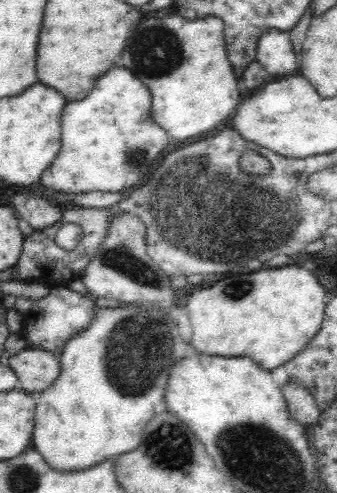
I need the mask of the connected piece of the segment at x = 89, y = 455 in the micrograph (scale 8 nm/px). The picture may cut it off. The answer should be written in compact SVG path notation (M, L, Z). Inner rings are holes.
M138 304L98 307L87 329L66 342L59 358L60 374L41 392L35 408L31 446L48 465L58 471L83 471L106 459L115 462L119 455L134 450L141 443L144 428L163 406L172 366L184 358L185 344L177 324L174 321L170 326L166 324L168 316L158 307Z

